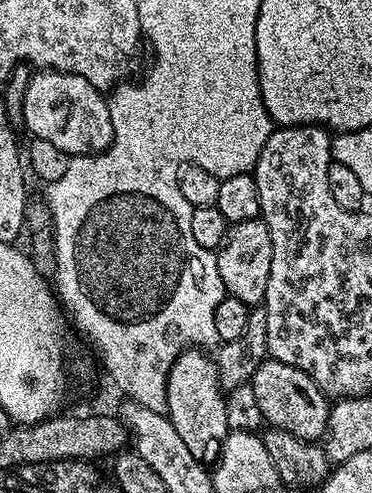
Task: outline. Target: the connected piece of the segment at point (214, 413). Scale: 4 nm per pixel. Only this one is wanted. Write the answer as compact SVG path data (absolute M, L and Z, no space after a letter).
M188 351L173 363L167 376L167 412L173 428L201 464L211 467L218 461L229 432L225 419L225 392L218 381L216 362L203 351Z

